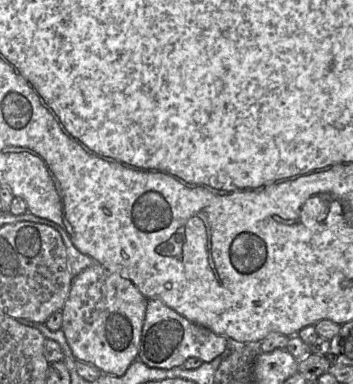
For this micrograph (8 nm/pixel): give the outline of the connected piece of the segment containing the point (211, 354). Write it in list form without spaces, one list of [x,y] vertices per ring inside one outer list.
[[[148,299],[143,322],[138,358],[151,368],[183,367],[190,357],[210,362],[229,348],[229,340],[222,335],[192,323],[159,299]]]

